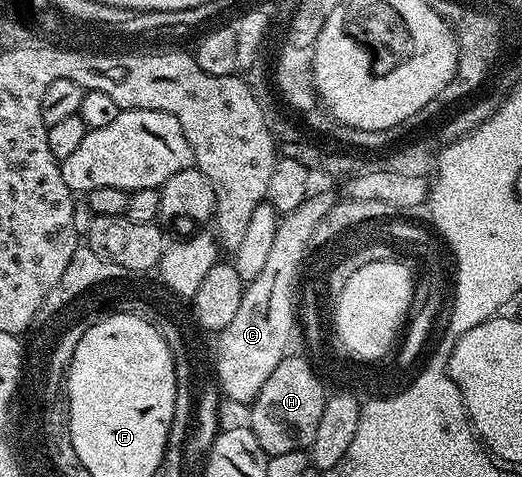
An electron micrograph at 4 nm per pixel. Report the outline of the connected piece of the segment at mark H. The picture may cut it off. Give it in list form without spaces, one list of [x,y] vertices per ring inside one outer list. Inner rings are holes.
[[[288,355],[281,359],[281,363],[277,363],[273,375],[265,379],[265,387],[261,387],[261,391],[249,405],[249,427],[253,435],[257,435],[257,443],[261,443],[266,453],[285,455],[285,451],[310,450],[317,422],[321,420],[321,411],[325,411],[329,396],[322,384],[324,382],[320,374],[306,356]]]

